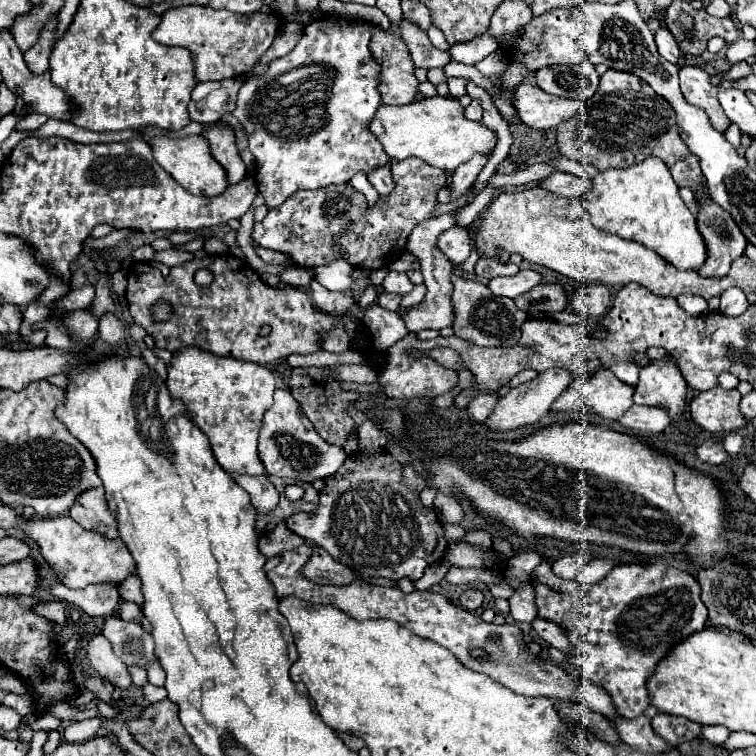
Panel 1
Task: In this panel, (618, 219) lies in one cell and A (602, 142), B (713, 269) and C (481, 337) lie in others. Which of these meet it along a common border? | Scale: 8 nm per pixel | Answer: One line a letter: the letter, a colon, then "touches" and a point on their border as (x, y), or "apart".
A: touches (642, 161)
B: touches (704, 240)
C: apart

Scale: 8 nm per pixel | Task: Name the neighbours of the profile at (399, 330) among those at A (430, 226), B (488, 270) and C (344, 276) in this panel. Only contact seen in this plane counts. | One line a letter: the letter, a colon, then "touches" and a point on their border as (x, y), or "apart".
A: touches (403, 321)
B: apart
C: apart

